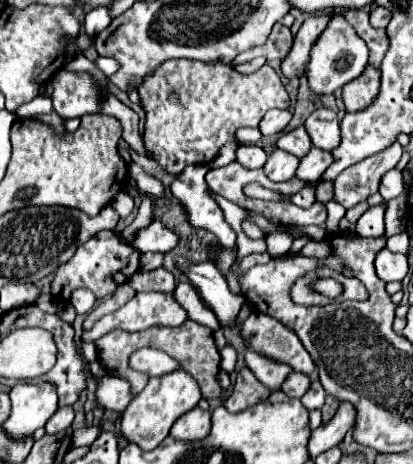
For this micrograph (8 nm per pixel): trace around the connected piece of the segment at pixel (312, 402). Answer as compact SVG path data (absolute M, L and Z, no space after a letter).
M314 378L310 390L302 396L302 406L306 410L316 410L316 408L322 408L322 404L324 404L324 388L322 388L320 380Z

